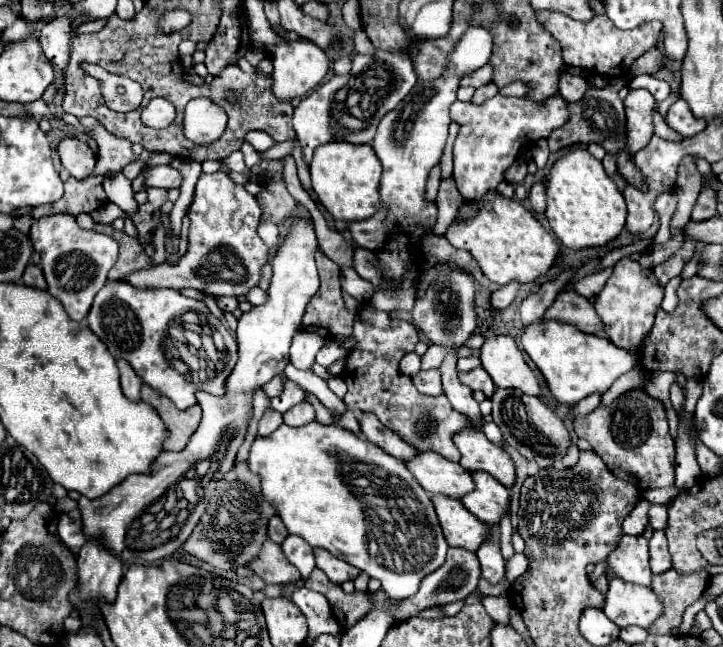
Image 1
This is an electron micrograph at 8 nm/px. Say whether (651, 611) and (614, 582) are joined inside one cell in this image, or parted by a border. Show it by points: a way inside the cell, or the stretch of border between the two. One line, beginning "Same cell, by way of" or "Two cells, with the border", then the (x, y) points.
Same cell, by way of (652, 610), (636, 601)

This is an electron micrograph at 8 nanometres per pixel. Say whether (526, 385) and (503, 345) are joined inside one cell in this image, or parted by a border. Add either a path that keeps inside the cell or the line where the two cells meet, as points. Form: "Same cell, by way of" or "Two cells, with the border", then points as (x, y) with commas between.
Same cell, by way of (519, 365)

